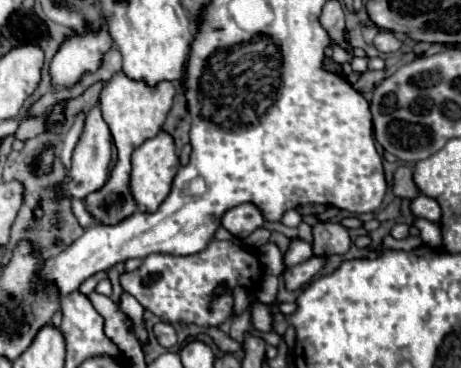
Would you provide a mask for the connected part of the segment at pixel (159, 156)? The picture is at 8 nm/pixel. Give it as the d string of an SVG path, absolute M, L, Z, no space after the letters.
M160 131L156 137L144 141L134 153L132 153L132 173L130 173L130 193L134 195L134 201L144 207L146 211L154 213L160 203L166 199L172 187L172 179L178 171L178 157L174 151L172 137L164 131Z

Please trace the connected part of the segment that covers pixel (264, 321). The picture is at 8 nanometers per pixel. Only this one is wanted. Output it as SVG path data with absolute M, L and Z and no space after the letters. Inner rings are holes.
M252 303L252 325L258 331L270 331L274 328L273 313L266 303Z

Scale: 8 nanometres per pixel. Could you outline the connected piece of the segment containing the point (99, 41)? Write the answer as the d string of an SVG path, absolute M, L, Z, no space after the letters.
M106 27L98 33L74 35L54 55L50 63L52 83L58 87L74 85L86 71L96 71L104 53L114 47Z

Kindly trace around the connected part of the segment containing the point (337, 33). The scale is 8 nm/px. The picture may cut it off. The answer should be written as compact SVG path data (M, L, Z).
M328 1L322 9L320 15L320 25L326 29L332 45L340 45L342 49L346 49L350 55L354 55L354 47L350 45L350 41L346 41L346 25L344 25L344 11L342 5L338 1Z

